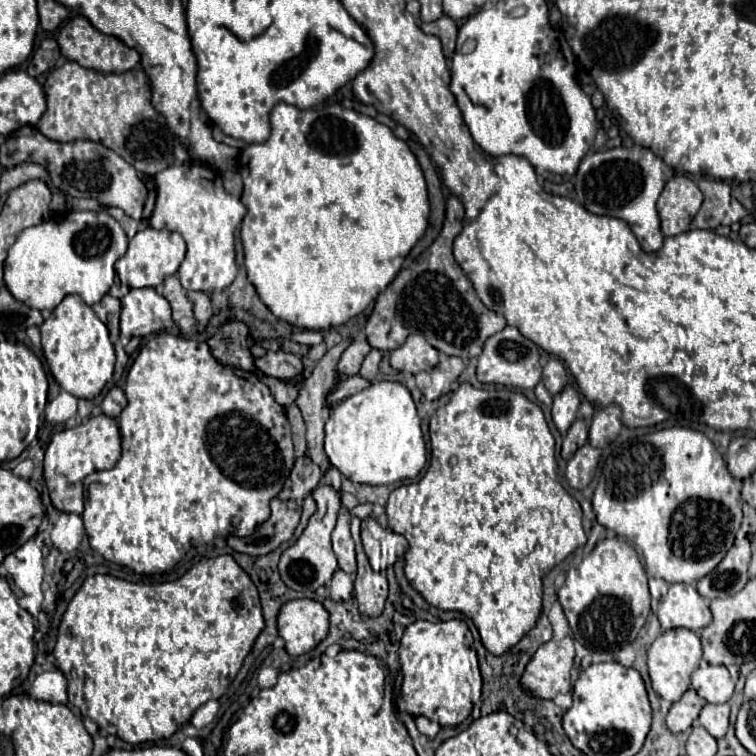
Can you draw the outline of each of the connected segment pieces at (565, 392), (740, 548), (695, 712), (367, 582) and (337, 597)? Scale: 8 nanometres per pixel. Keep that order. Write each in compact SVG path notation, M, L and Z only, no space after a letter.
M565 386L559 394L553 396L553 422L563 436L567 428L573 424L573 420L577 418L579 404L581 404L579 394L571 386Z
M739 530L733 548L727 552L721 564L697 582L699 594L703 598L713 600L713 598L727 598L743 590L745 584L749 582L747 574L749 560L751 560L751 548L747 530Z
M689 688L681 696L681 700L677 700L671 706L671 710L667 714L667 728L675 734L687 732L693 726L693 722L699 718L699 712L701 712L703 706L705 706L705 700L699 698L693 688Z
M353 517L350 524L352 538L355 542L357 576L355 576L355 598L359 602L359 612L365 616L379 616L387 600L387 578L385 574L373 572L363 552L360 537L361 519Z
M337 570L333 574L333 580L331 580L329 590L331 590L331 598L335 602L347 602L353 596L353 578L347 572Z

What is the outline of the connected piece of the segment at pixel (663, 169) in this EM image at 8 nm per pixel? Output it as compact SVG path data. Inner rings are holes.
M613 148L587 154L581 160L575 176L575 192L579 204L585 206L589 212L613 216L627 222L631 232L639 240L643 252L651 254L663 246L663 234L659 228L655 204L667 180L671 180L673 176L675 170L669 164L665 164L659 156L655 156L649 148Z

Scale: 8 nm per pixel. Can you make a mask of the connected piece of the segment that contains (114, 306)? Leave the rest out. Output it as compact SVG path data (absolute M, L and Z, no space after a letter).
M105 294L103 300L99 300L93 308L95 308L95 314L103 320L103 324L107 324L111 340L115 336L115 342L117 342L119 340L119 310L121 310L119 300L109 296L109 294Z

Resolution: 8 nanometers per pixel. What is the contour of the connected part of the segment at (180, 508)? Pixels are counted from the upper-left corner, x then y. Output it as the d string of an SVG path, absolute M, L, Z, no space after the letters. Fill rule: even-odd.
M159 332L151 342L147 342L139 350L125 380L125 396L129 404L119 416L123 454L119 462L115 464L115 468L93 472L83 482L85 484L85 512L81 514L81 518L85 522L85 530L87 530L89 544L93 550L97 550L105 560L127 566L135 570L137 574L159 574L159 572L171 570L183 558L183 554L197 542L203 542L213 536L227 536L227 534L249 536L263 520L267 520L269 502L283 488L283 482L287 480L295 464L295 452L293 452L293 442L291 442L291 424L285 416L285 410L281 404L275 402L271 390L257 378L257 374L221 366L211 356L211 350L205 342L199 344L195 340L173 336L169 332Z

